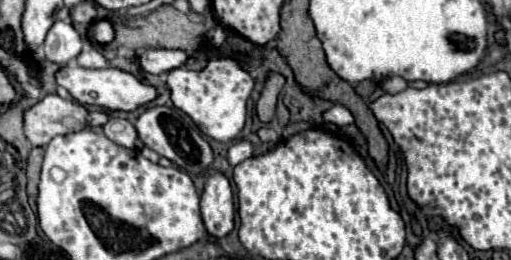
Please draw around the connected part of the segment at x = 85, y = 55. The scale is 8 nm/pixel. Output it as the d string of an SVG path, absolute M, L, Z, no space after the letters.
M86 46L86 48L80 52L78 64L80 64L82 68L106 68L106 66L108 66L106 58L104 58L94 46Z

